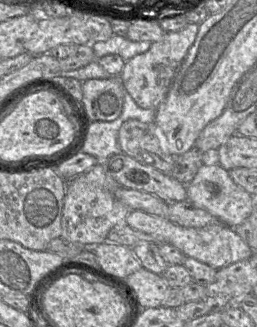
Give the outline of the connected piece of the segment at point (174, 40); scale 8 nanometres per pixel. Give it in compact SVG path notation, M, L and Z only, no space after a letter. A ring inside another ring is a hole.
M188 23L180 31L165 32L163 38L152 42L150 48L125 61L120 74L126 91L141 108L156 108L166 97L178 69L183 62L189 48L193 44L199 24Z

